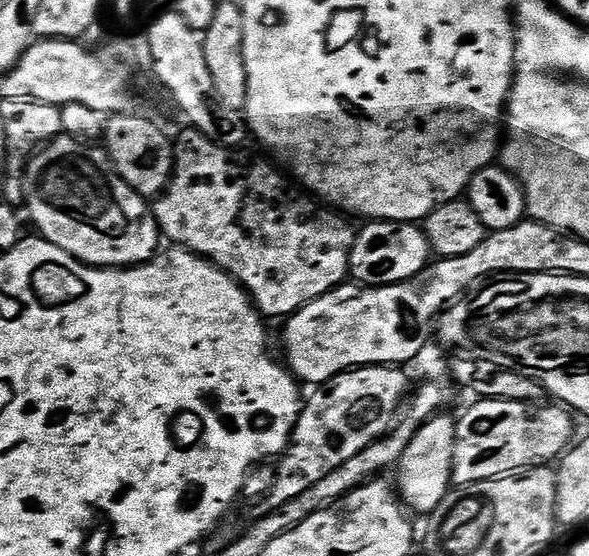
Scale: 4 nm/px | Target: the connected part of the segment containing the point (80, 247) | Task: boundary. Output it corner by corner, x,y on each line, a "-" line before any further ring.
63,134
38,149
26,166
25,211
30,211
30,220
38,227
37,235
43,240
60,246
72,258
92,268
124,268
146,264
160,251
160,233
147,197
139,196
128,182
124,182
110,163
110,154
105,147
93,148
74,136

